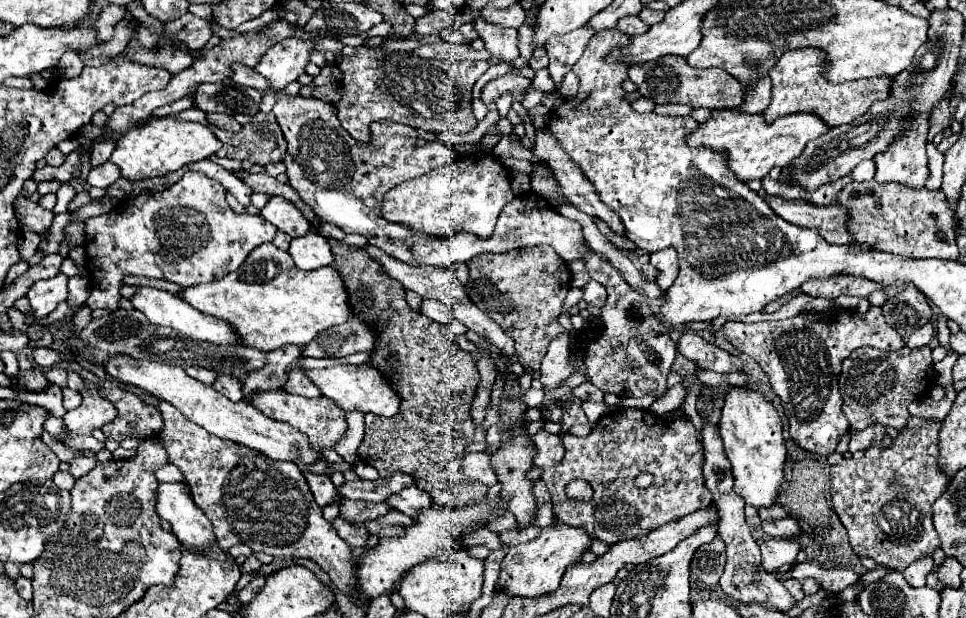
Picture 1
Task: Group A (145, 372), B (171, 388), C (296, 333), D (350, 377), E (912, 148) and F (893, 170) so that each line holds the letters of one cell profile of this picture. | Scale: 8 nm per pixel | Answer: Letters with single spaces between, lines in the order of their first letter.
A B
C
D
E F

